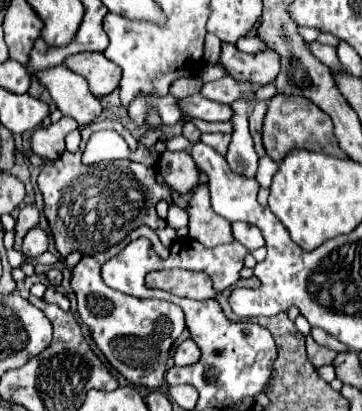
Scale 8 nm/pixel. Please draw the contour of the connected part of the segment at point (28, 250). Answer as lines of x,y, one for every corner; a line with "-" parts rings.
31,228
31,232
25,234
23,238
23,244
21,244
21,250
25,256
33,258
33,256
39,256
47,250
49,246
49,240
47,240
47,234
41,230
41,228

